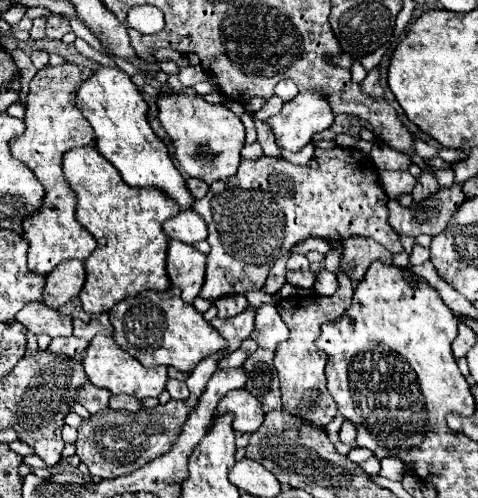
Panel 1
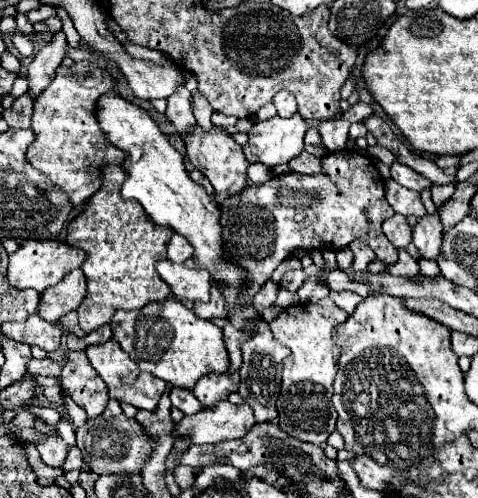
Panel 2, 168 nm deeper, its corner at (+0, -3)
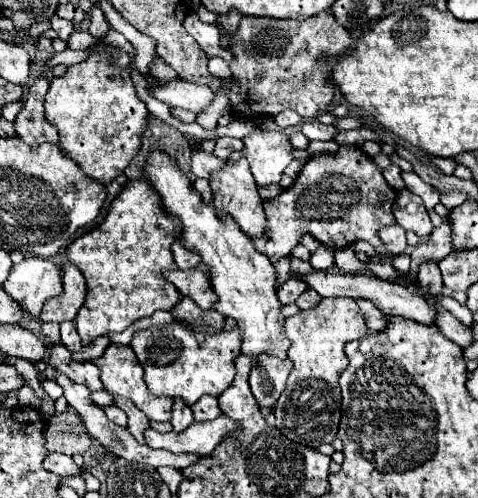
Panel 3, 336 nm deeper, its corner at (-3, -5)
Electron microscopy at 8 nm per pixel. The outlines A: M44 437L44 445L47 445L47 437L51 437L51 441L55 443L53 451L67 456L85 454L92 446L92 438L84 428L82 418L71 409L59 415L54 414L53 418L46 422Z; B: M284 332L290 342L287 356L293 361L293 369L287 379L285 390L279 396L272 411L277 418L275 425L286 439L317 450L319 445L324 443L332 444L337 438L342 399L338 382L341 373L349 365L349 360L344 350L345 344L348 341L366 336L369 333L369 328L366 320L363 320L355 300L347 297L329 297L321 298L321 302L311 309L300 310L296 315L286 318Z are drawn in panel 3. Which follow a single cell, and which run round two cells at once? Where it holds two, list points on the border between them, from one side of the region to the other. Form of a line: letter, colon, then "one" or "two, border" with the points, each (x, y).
A: one
B: one

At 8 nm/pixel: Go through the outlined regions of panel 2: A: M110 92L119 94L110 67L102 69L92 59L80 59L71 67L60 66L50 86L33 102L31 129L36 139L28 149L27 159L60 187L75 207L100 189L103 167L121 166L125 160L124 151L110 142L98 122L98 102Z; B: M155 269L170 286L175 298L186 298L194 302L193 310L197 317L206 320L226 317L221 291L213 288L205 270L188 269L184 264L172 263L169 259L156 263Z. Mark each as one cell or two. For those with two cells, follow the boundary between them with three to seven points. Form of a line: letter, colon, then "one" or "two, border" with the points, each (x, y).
A: one
B: two, border (212, 287), (209, 291), (209, 299), (206, 302), (199, 300), (194, 302)

